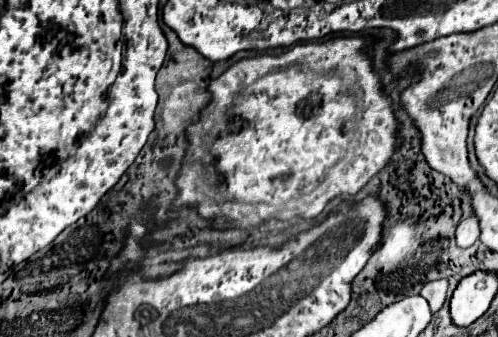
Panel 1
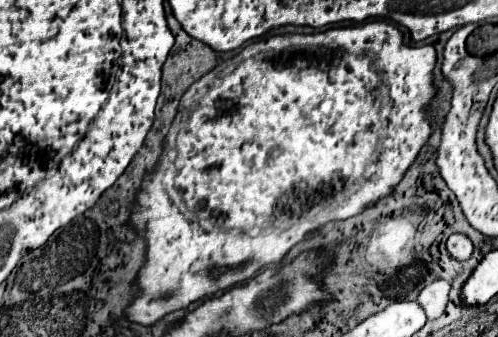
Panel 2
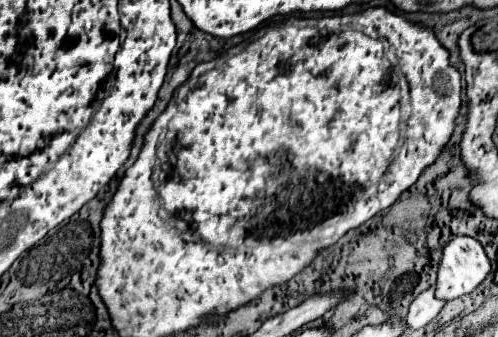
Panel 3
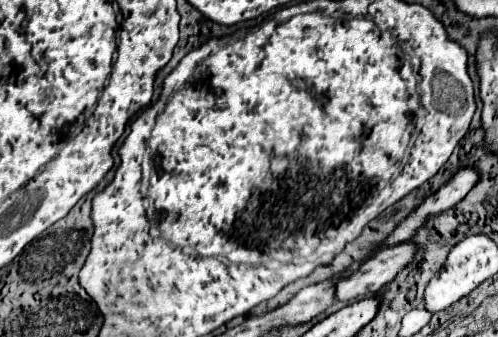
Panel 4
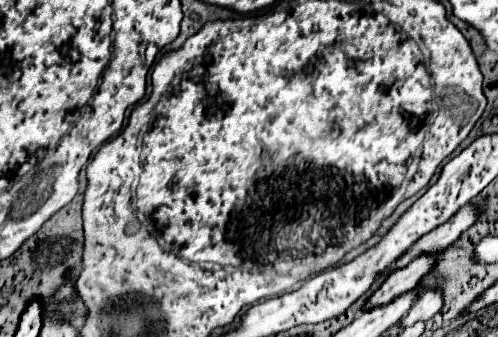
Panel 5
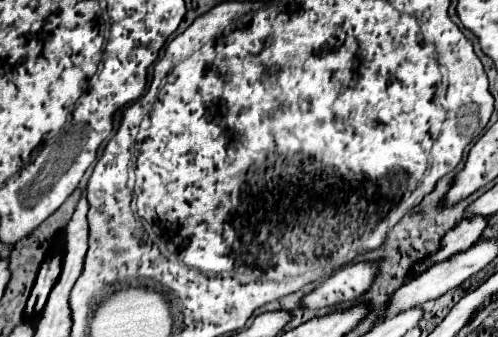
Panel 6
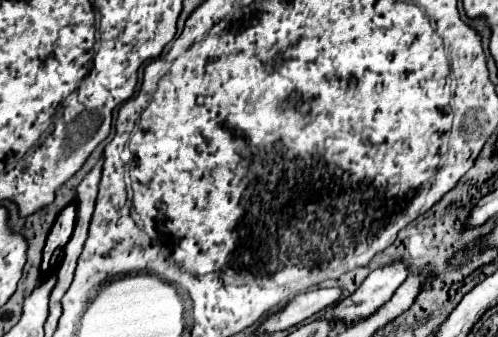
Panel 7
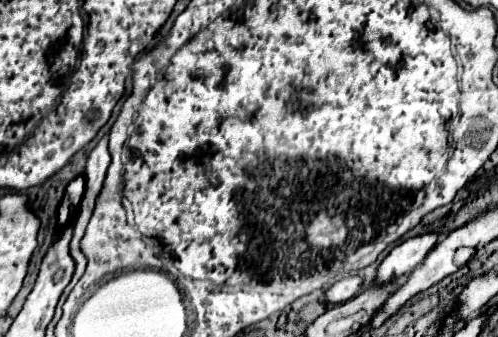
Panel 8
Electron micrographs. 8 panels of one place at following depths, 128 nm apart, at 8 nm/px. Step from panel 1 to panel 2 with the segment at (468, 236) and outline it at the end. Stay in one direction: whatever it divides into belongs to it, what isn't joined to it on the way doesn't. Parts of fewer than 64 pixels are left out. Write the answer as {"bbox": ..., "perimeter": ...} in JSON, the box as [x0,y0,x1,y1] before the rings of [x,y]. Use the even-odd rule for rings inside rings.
{"bbox":[446,234,472,260],"perimeter":[[[452,234],[446,242],[446,248],[454,260],[468,260],[472,256],[472,240],[464,234]]]}

